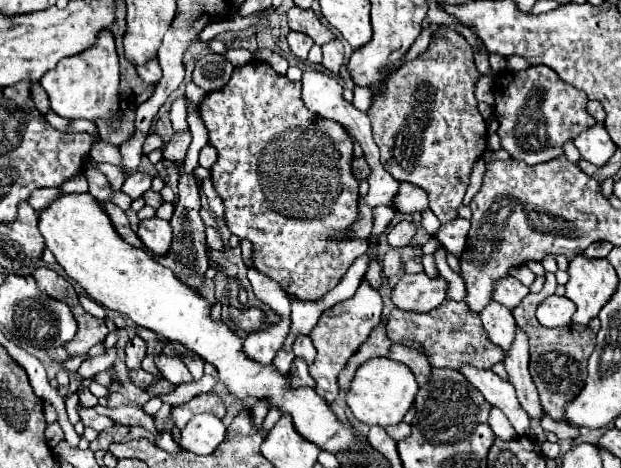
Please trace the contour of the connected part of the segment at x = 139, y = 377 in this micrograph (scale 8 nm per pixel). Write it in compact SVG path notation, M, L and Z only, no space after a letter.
M139 368L139 370L135 370L135 372L129 372L129 378L131 378L131 382L133 382L135 386L139 386L141 390L145 390L145 388L157 384L157 382L161 380L161 374L155 376L155 374L149 374L149 372L145 372L143 368Z

